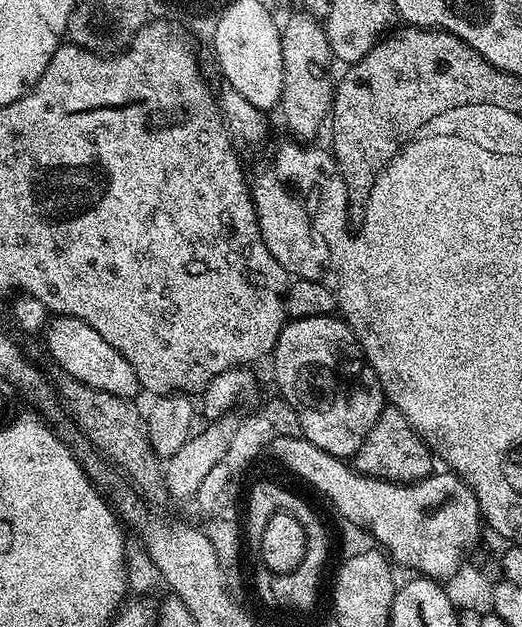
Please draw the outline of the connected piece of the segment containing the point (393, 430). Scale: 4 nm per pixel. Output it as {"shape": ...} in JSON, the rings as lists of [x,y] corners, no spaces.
{"shape":[[[387,404],[382,407],[376,424],[372,424],[372,432],[368,432],[364,444],[360,444],[360,448],[354,454],[352,466],[359,474],[364,474],[368,478],[382,478],[386,482],[409,484],[419,482],[435,473],[434,462],[436,463],[436,458],[431,447],[423,440],[421,434],[412,428],[412,424],[408,424],[404,412]]]}

